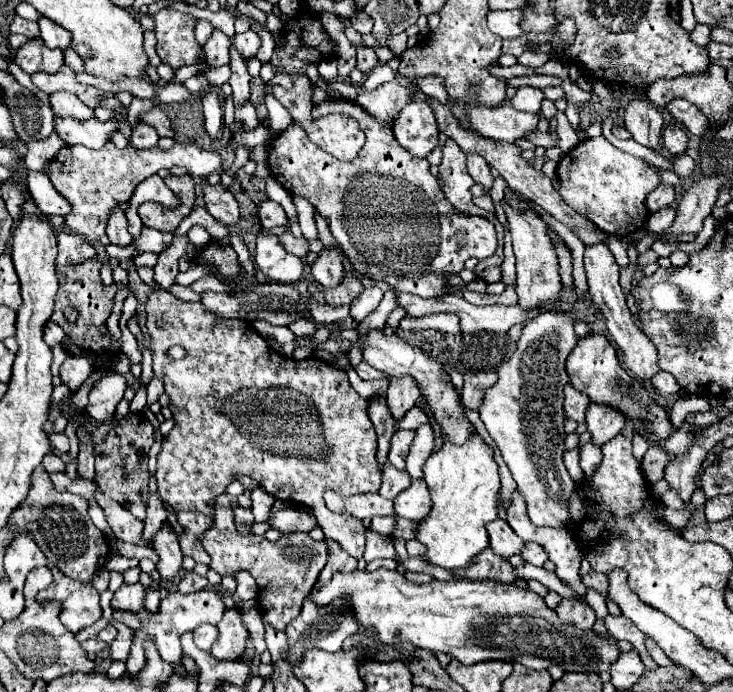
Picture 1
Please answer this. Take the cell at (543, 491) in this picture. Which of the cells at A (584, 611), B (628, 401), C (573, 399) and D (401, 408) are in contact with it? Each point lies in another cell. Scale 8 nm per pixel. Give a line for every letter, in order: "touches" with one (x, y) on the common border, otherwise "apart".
A: apart
B: touches (566, 360)
C: touches (563, 400)
D: apart

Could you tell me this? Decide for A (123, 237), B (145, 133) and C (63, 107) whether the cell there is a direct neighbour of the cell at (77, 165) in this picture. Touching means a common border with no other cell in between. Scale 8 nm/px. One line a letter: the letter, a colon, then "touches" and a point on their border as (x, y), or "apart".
A: touches (108, 218)
B: touches (142, 148)
C: apart

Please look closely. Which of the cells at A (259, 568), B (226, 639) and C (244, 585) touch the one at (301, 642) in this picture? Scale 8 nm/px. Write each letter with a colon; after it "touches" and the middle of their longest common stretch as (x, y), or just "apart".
A: touches (296, 616)
B: apart
C: apart

